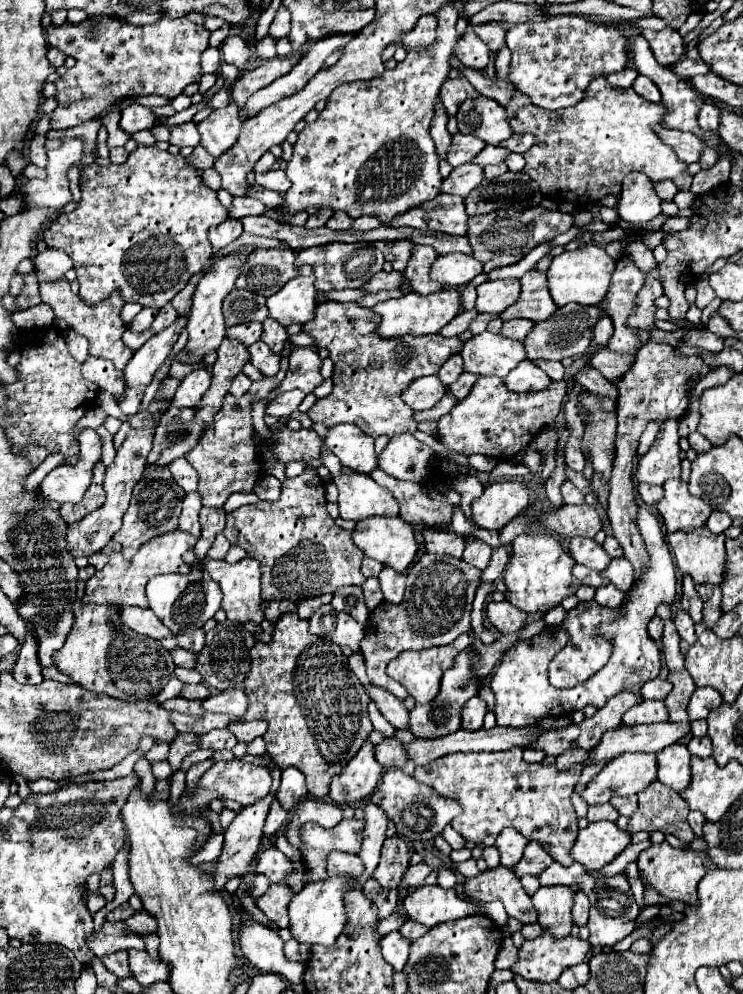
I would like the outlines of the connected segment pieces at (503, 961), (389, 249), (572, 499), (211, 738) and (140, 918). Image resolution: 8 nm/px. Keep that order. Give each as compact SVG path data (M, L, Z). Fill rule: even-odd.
M504 938L502 942L502 948L498 952L498 958L496 958L496 970L502 970L502 968L512 968L514 962L518 960L518 948L512 944L512 938Z
M396 240L396 242L374 242L378 250L382 250L384 258L392 262L392 268L402 272L406 268L406 262L410 258L410 250L414 248L414 242L410 240Z
M566 480L566 482L562 484L560 494L562 494L562 498L564 498L566 504L582 504L582 502L584 502L582 492L580 492L578 488L574 488L574 484L572 484L570 480Z
M222 728L222 730L212 730L208 734L200 736L200 748L208 748L208 750L232 750L236 746L236 738L234 734L230 734L230 730Z
M140 910L134 914L134 918L126 920L126 930L128 934L136 934L136 936L144 936L156 930L154 926L154 918L150 918L150 914L146 914L146 910Z

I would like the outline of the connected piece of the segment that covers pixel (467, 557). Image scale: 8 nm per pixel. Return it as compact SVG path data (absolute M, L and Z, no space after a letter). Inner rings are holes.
M468 540L462 560L466 564L472 564L472 566L484 570L488 566L488 562L490 562L490 554L492 554L492 550L490 550L490 546L486 542L482 542L482 540Z

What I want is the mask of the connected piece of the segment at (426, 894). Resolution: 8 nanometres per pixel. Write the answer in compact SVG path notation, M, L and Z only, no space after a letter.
M436 884L416 888L414 894L408 894L404 898L404 910L408 920L426 928L476 914L476 906L470 900L460 900L454 890L444 890Z

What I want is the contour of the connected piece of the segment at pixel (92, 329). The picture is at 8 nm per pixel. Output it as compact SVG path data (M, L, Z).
M54 280L54 282L40 282L40 296L44 304L50 304L54 314L58 318L64 318L68 322L68 326L72 330L76 330L78 334L82 334L88 342L90 342L90 354L98 356L98 358L106 358L110 360L118 370L124 370L124 366L128 364L128 360L132 358L132 350L122 342L122 334L126 330L122 318L120 318L120 310L124 306L122 296L112 294L110 298L98 302L98 304L86 304L80 300L80 296L72 294L70 284L66 280Z

